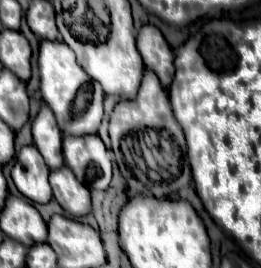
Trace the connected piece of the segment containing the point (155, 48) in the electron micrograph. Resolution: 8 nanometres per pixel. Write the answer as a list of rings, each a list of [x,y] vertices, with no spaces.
[[[142,25],[142,29],[138,31],[138,51],[142,53],[144,65],[158,75],[164,87],[168,87],[168,83],[172,81],[174,49],[168,45],[158,27]]]

